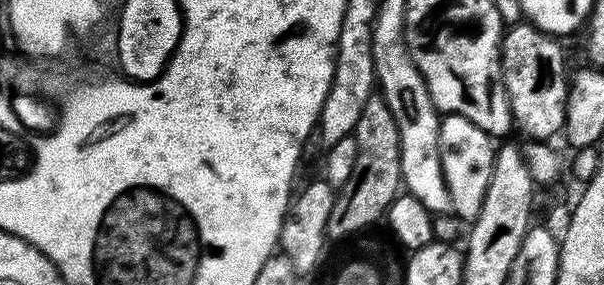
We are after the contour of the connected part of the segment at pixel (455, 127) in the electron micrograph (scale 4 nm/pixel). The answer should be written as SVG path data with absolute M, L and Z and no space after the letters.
M446 115L438 128L438 147L442 151L442 172L454 202L454 211L459 219L473 221L482 207L492 177L495 140L472 121L459 115Z

